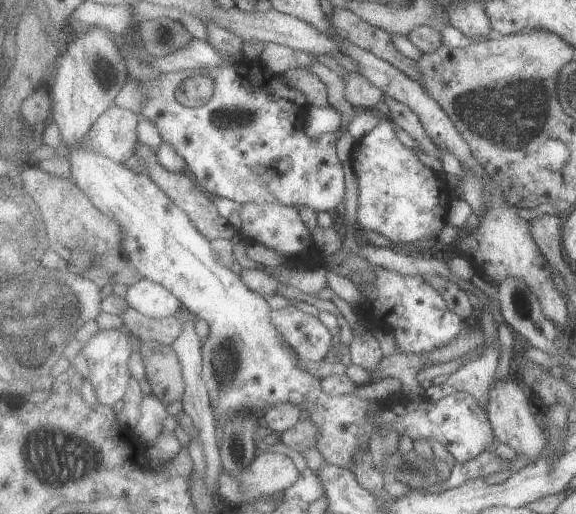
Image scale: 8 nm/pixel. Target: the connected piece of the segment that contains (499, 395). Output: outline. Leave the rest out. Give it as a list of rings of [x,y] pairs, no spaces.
[[[511,375],[503,382],[494,382],[494,391],[487,411],[489,411],[490,421],[494,426],[496,439],[499,444],[511,447],[518,454],[516,458],[519,456],[530,458],[530,463],[527,466],[537,464],[541,453],[549,445],[547,433],[541,429],[539,419],[537,419],[537,406],[536,397],[529,397],[525,393],[525,389]]]

